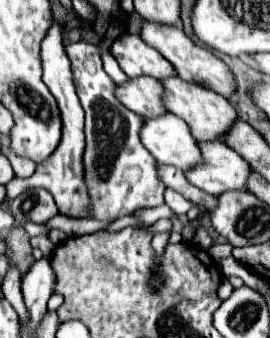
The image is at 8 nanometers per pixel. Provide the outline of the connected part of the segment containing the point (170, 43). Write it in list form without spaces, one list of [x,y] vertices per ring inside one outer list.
[[[145,22],[143,28],[141,28],[141,38],[149,46],[153,46],[161,56],[165,56],[175,66],[175,70],[179,72],[179,76],[183,80],[201,84],[201,86],[205,86],[213,92],[219,92],[225,98],[231,98],[235,94],[237,80],[235,80],[233,72],[229,70],[229,66],[221,58],[217,58],[211,50],[193,44],[193,40],[181,28],[171,28],[171,26],[159,26],[159,24],[153,24],[153,22]]]

